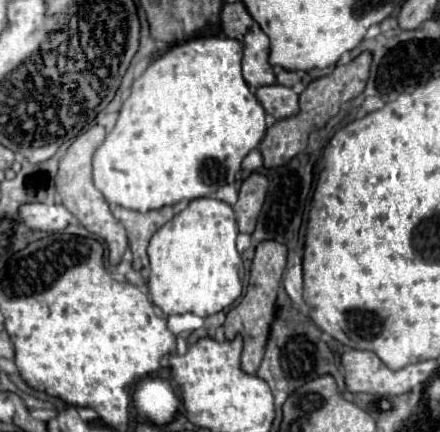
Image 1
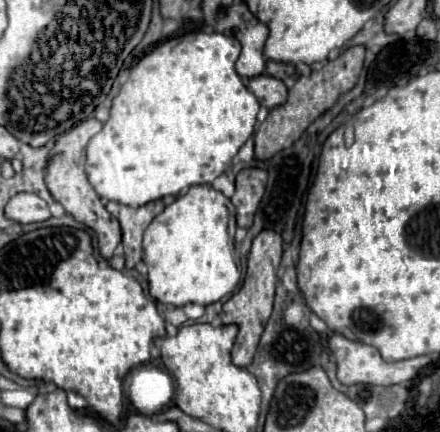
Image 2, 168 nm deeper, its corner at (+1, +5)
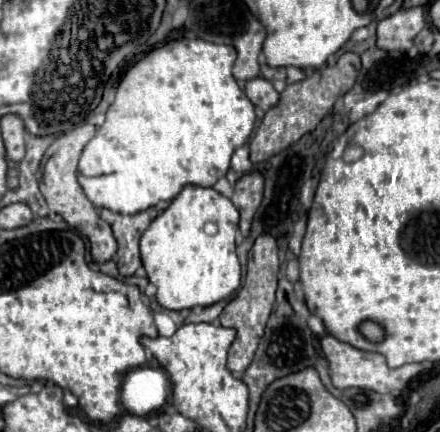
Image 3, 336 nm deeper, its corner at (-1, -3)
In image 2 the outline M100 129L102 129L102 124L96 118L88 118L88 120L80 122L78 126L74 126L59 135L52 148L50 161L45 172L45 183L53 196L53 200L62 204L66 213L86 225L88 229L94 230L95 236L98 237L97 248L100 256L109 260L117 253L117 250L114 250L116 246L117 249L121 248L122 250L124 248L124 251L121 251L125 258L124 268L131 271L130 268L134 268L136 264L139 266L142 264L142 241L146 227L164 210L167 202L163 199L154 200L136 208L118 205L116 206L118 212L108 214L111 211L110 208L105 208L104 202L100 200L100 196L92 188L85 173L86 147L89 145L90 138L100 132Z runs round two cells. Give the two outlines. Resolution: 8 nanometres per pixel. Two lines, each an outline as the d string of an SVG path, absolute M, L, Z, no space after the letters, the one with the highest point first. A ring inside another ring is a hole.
M88 118L84 122L80 122L78 126L62 133L55 140L56 144L52 148L50 161L45 172L45 183L48 191L53 196L53 200L58 201L65 212L82 224L86 225L88 229L94 230L95 236L98 237L98 250L100 256L109 260L117 253L120 248L122 240L122 231L118 220L114 213L108 214L110 208L105 208L104 202L100 200L100 196L92 188L86 173L86 147L89 145L90 138L102 129L102 124L96 118Z
M154 200L148 202L144 206L136 208L126 205L118 205L115 211L115 218L118 220L121 231L122 240L120 248L124 248L121 254L125 258L124 268L131 271L136 264L142 264L142 241L146 227L164 210L166 200Z

